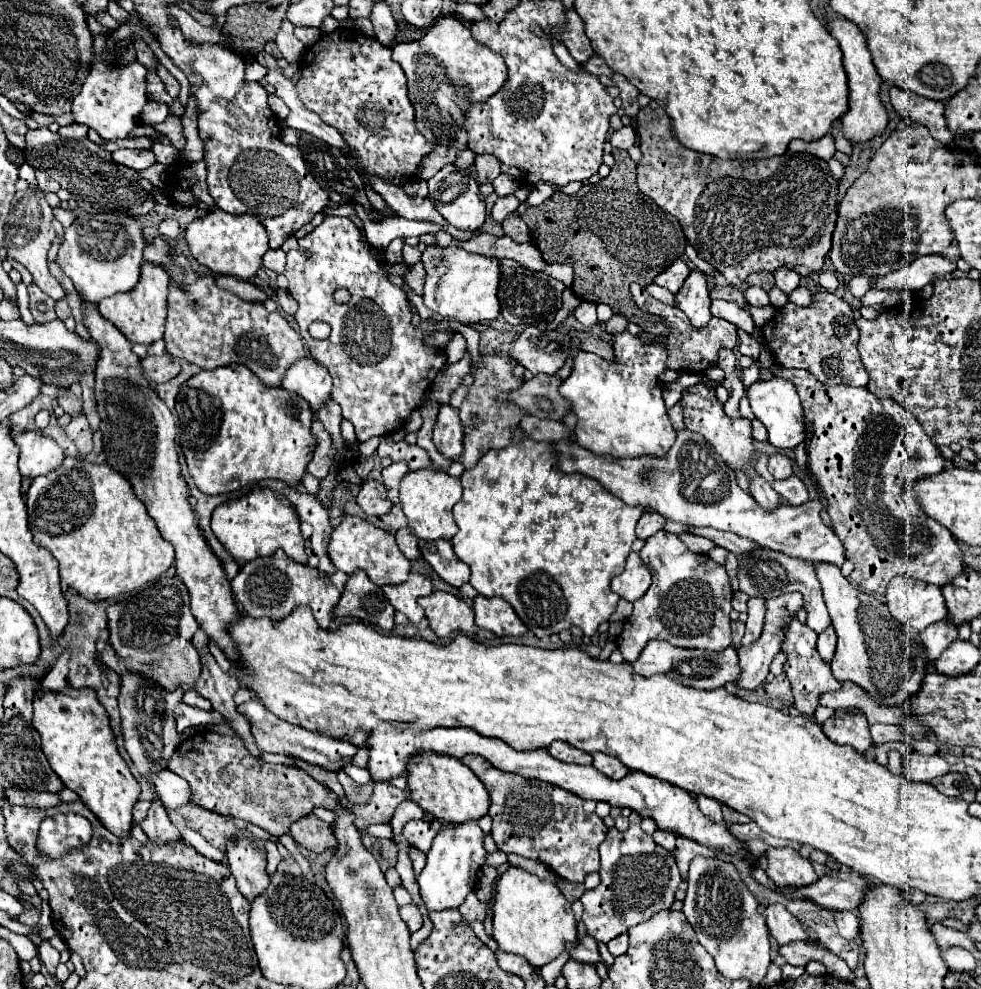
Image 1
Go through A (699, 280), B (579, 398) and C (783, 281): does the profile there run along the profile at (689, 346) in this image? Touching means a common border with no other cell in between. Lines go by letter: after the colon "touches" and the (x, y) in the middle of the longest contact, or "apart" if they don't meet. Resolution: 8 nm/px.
A: touches (689, 318)
B: touches (668, 353)
C: apart

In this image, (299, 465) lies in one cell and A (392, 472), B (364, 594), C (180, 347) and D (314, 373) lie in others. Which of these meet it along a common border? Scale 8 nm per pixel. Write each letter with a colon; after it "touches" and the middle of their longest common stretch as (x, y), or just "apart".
A: apart
B: apart
C: touches (248, 369)
D: touches (300, 397)

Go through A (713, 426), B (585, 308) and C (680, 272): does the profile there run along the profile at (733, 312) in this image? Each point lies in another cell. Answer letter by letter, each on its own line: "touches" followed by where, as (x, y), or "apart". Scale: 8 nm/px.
A: apart
B: apart
C: apart

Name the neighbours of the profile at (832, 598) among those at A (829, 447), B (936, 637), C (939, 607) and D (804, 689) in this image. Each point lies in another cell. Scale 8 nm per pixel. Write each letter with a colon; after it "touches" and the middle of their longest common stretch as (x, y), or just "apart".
A: touches (861, 587)
B: touches (923, 650)
C: touches (899, 620)
D: touches (832, 674)

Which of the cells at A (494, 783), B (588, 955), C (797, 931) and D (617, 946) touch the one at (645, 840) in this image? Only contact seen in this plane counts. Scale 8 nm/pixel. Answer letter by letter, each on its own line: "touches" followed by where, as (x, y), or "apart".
A: touches (598, 850)
B: touches (592, 937)
C: apart
D: touches (617, 936)

